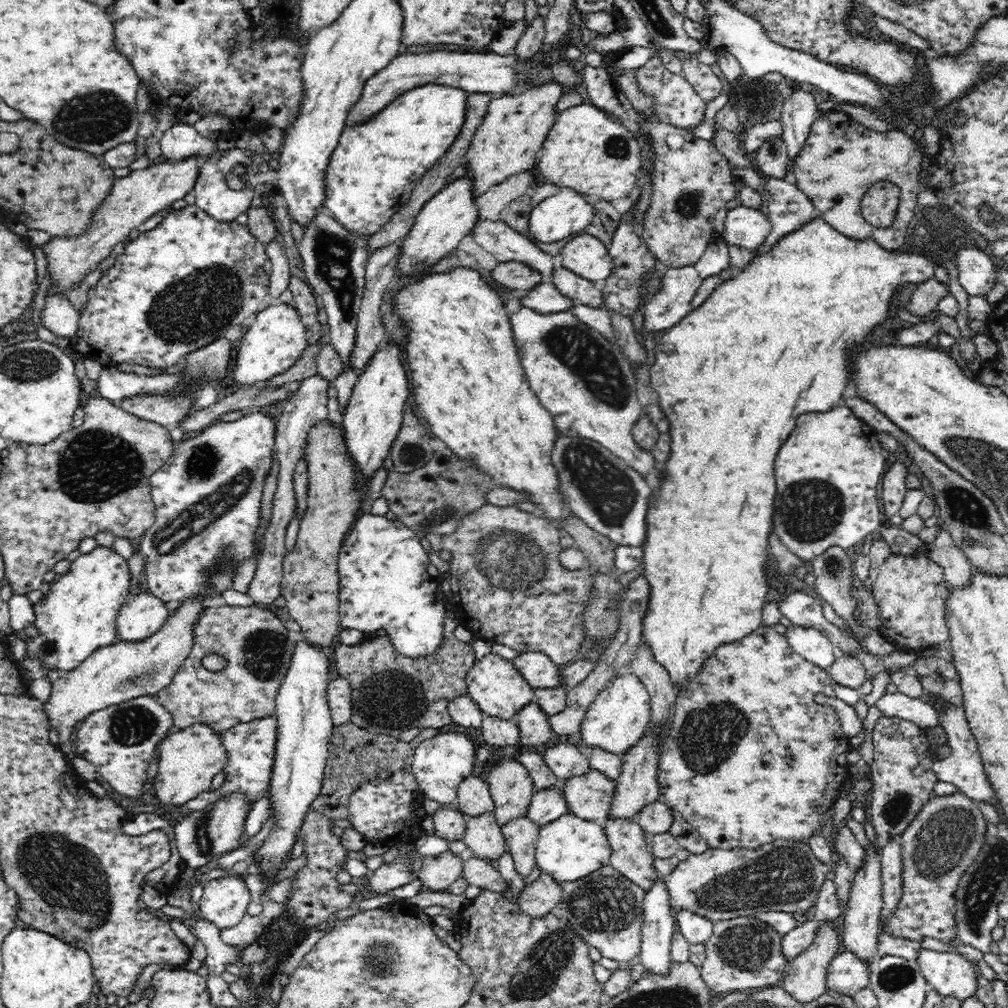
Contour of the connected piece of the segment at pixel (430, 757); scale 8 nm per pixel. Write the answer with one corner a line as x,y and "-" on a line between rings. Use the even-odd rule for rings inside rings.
445,729
438,736
424,740
418,744
412,758
409,759
411,772
414,772
415,779
422,789
424,798
436,800
444,806
452,806
458,800
457,792
459,784
472,775
476,760
474,744
464,734
458,734
455,729

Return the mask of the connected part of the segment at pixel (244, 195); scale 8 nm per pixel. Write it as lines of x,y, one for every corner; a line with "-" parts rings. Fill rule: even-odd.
236,147
230,150
216,151
204,162
196,176
196,185
193,189
196,195
195,204
218,221
235,221
240,214
247,212
251,207
250,203
256,196
251,189
233,190
231,182
227,180
228,172
234,170
239,162
242,162
240,154
242,154
242,150
238,150

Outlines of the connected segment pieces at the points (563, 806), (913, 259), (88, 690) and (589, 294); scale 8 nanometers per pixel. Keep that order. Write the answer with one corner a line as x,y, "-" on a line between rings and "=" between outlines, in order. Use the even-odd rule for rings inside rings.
560,781
559,785
553,788
533,792
526,815
539,823
541,827
569,812
566,799
561,791
562,782
=
812,217
808,221
804,221
796,229
786,233
785,236
782,236
780,240
772,246
770,252
766,252
766,254
762,254
762,256
756,256
754,262
752,262
746,270
742,270
734,280
728,280
728,282
724,282
724,284
717,286
701,306
693,309
688,315
686,315
686,318
683,318
682,322
678,322
678,326
673,325
672,328
664,331
662,340
658,340
655,343
655,349
651,352
652,360
650,363
651,369
649,372
649,382
651,383
651,387
656,390
656,394
658,394
658,406
660,407
660,410
669,420
671,453
669,459
665,462
664,478
660,480
660,492
651,496
650,510
648,510
647,540
646,543
643,544
644,572
642,576
646,577
650,587
650,602
648,602
649,610
646,612
646,616
644,616
644,624
642,624
642,642
646,643
648,647
652,647
650,648
650,651
652,651
656,662
660,663
660,665
668,671
668,675
670,675
670,679
672,679
672,683
675,684
675,686
680,688
684,686
684,684
690,682
690,680
701,670
707,658
716,651
716,648
740,641
742,638
748,636
749,633
752,633
754,629
761,628
764,625
762,621
762,610
766,605
766,594
768,594
768,590
770,590
768,576
764,576
764,572
765,561
768,560
769,555
768,536
772,534
772,496
776,496
776,480
774,480
774,468
772,468
772,464
774,464
774,460
776,460
776,452
780,450
780,444
784,444
784,440
792,434
792,428
794,428
796,418
798,418
800,414
804,414
804,412
828,412
836,405
841,404
843,398
850,393
850,382
852,382
851,376
854,374
854,366
852,366
852,372
848,370
848,350
850,350
852,346
862,344
864,340
868,340
868,336
870,336
870,332
872,332
872,326
878,326
880,322
884,322
884,320
888,318
888,306
890,306
890,300
894,298
894,294
898,292
900,286
904,286
904,284
908,284
908,282
918,285
926,282
926,280
932,278
936,268
934,262
932,262
930,258
926,258
926,256
914,254
914,252
886,250
886,248
873,238
866,238
866,240
854,240
853,238
848,238
845,233
834,230
832,225
828,224
822,217
=
202,598
184,602
176,616
166,620
156,633
136,641
118,640
112,645
101,646
86,660
56,680
44,708
50,717
50,729
56,730
60,748
71,749
70,737
74,728
96,710
114,706
139,696
156,696
158,691
170,686
176,672
195,644
195,628
203,618
=
564,266
554,268
550,278
564,296
571,298
576,303
594,308
605,308
602,291
596,289
592,281
578,276

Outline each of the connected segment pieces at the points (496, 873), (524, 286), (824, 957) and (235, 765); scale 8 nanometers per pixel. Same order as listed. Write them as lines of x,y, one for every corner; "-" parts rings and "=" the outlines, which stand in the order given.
474,856
463,862
462,878
466,879
469,885
487,888
492,892
501,893
511,887
509,882
504,881
499,870
494,869
488,861
=
502,262
491,271
492,280
500,285
500,288
508,290
532,290
541,282
543,277
530,266
520,262
=
824,922
822,926
818,926
816,936
812,940
812,944
808,946
796,958
793,958
787,964
785,975
780,982
780,986
789,992
796,1000
800,1001
803,1005
806,1002
812,1002
824,994
827,990
826,986
826,973
830,961
842,952
840,930
836,931
832,922
=
266,716
245,721
225,730
221,738
223,738
224,749
228,750
228,762
222,770
225,774
222,786
214,791
202,791
196,798
188,800
185,805
191,811
204,809
210,801
230,791
243,791
253,803
260,800
264,790
268,788
269,776
272,773
274,748
277,744
276,724
275,716

